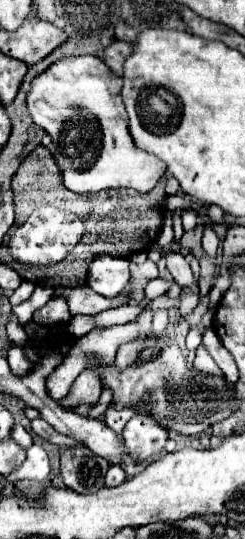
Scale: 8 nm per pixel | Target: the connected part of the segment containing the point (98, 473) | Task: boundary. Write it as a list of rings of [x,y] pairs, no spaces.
[[[76,444],[74,448],[66,448],[60,454],[60,466],[64,484],[80,494],[98,492],[104,486],[104,476],[110,468],[104,458],[96,456],[94,452],[90,454],[90,450],[80,444]]]

